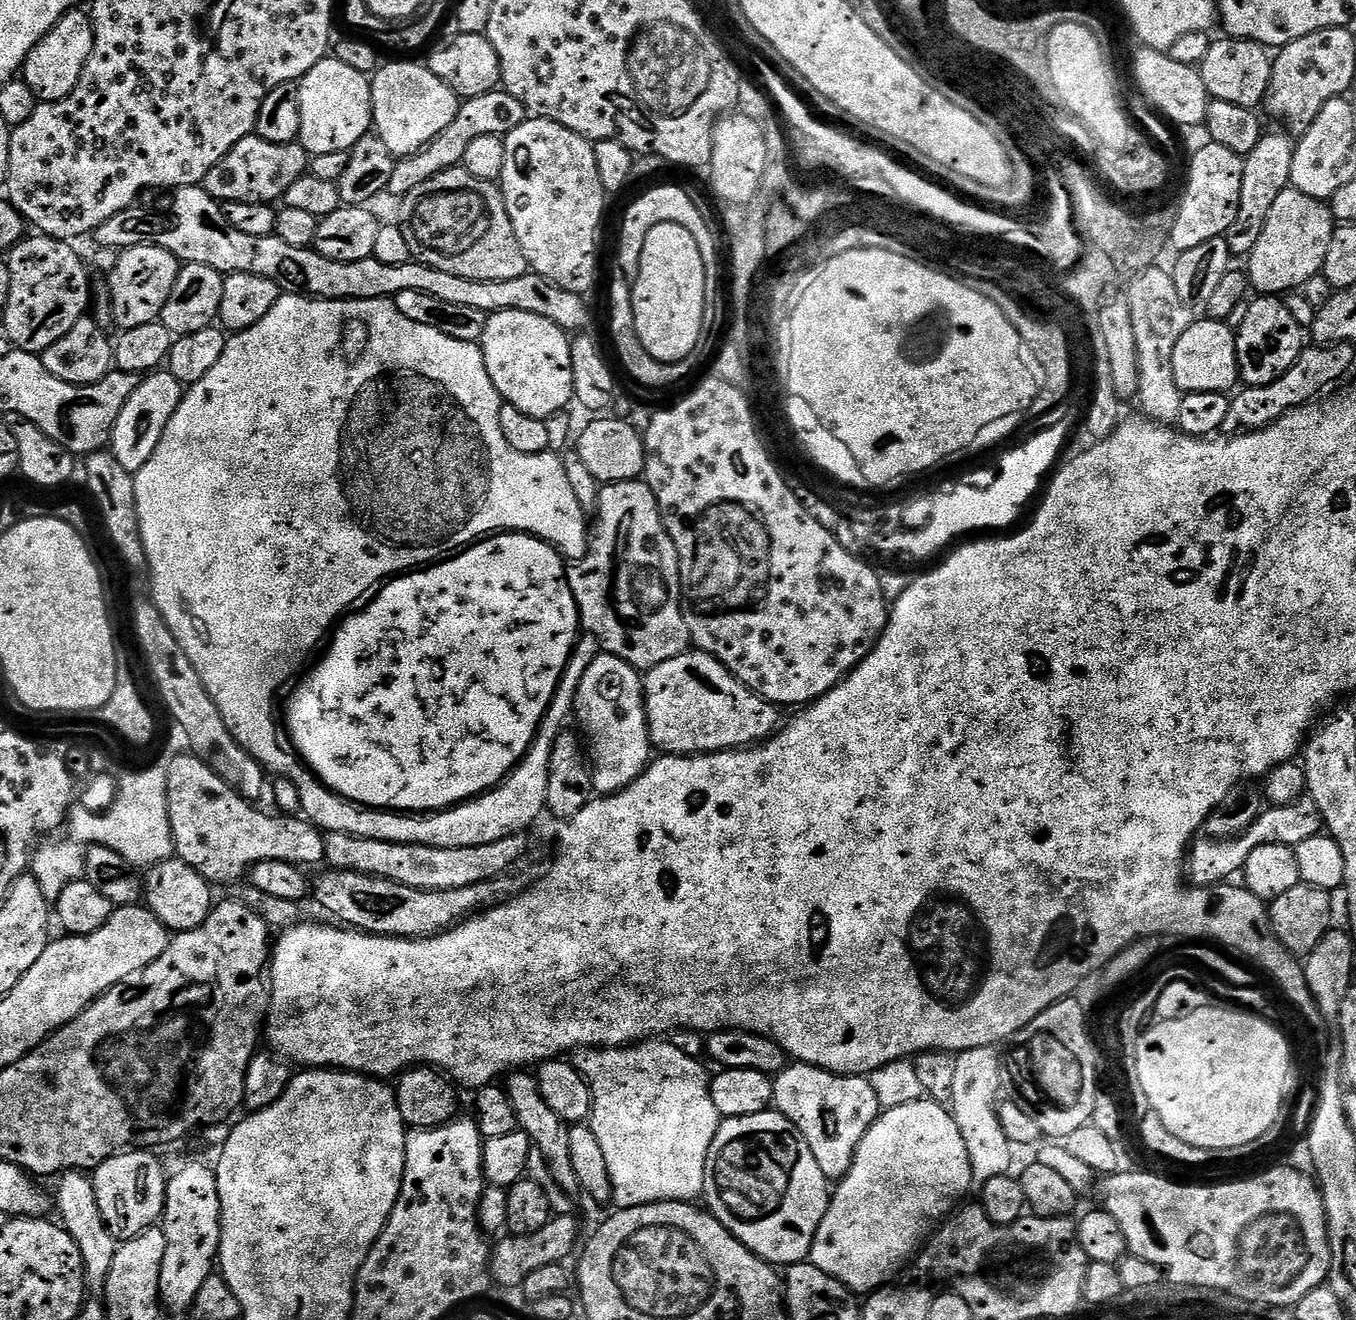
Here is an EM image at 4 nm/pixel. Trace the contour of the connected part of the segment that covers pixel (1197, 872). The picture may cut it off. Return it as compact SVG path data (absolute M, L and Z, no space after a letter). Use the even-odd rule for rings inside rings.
M1310 799L1299 800L1286 806L1268 806L1261 811L1259 818L1249 826L1246 831L1235 838L1225 842L1220 838L1200 838L1191 845L1186 857L1186 872L1191 883L1196 886L1211 886L1231 881L1232 875L1243 869L1246 858L1250 858L1253 850L1258 846L1271 844L1290 844L1295 846L1298 842L1306 842L1306 838L1321 835L1322 821L1320 811Z

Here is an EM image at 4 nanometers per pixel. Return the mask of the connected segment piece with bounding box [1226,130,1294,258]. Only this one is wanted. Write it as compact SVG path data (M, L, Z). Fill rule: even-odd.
M1265 131L1258 146L1254 146L1254 150L1250 150L1250 154L1244 157L1238 214L1234 217L1234 222L1230 222L1230 230L1226 234L1228 248L1232 251L1233 257L1246 258L1254 250L1254 246L1258 246L1258 238L1266 226L1266 217L1270 214L1274 201L1278 199L1278 194L1285 192L1292 183L1290 170L1294 140L1287 131L1279 131Z

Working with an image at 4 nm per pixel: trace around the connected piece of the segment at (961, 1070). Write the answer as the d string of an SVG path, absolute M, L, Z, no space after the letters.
M999 1047L975 1048L956 1056L958 1071L954 1077L954 1094L950 1111L962 1130L962 1142L966 1142L966 1154L970 1154L972 1179L982 1186L990 1178L1009 1175L1012 1169L1014 1146L1002 1130L996 1109L1002 1096L1002 1052Z

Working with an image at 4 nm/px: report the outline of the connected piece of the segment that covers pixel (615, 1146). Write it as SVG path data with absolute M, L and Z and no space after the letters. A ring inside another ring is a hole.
M641 1042L629 1044L626 1048L585 1048L577 1051L574 1056L576 1068L583 1074L585 1082L592 1091L590 1127L594 1138L598 1138L599 1144L602 1145L602 1154L606 1157L606 1170L610 1170L610 1182L612 1183L612 1200L617 1209L637 1208L647 1204L670 1202L671 1200L699 1201L704 1194L706 1158L710 1154L710 1142L714 1142L714 1134L718 1134L718 1126L722 1119L714 1106L714 1098L710 1098L710 1072L703 1068L703 1063L700 1060L689 1060L687 1058L648 1060L648 1047L647 1043Z

